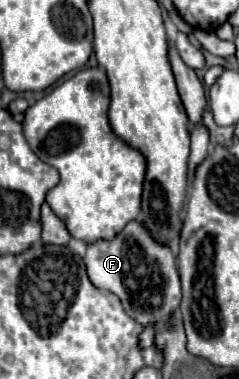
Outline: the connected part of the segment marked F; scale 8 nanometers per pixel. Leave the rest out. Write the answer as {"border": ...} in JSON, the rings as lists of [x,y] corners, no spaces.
{"border":[[[128,222],[114,240],[98,240],[88,246],[84,264],[88,276],[96,288],[114,292],[128,312],[130,318],[140,324],[166,324],[170,314],[180,306],[180,278],[176,270],[176,260],[168,246],[160,246],[152,240],[142,222]]]}

